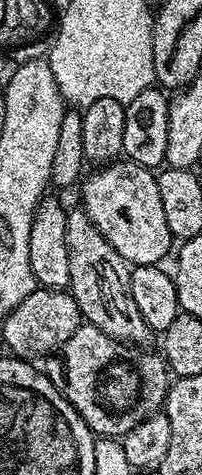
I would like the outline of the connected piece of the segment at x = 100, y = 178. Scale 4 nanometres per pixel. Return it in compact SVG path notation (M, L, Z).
M111 161L94 169L85 176L82 187L81 210L88 213L92 225L106 238L108 245L120 253L127 264L148 267L161 264L162 258L170 251L172 236L168 229L168 220L164 217L164 205L160 205L160 189L155 172L149 167L141 167L139 163L129 161Z

